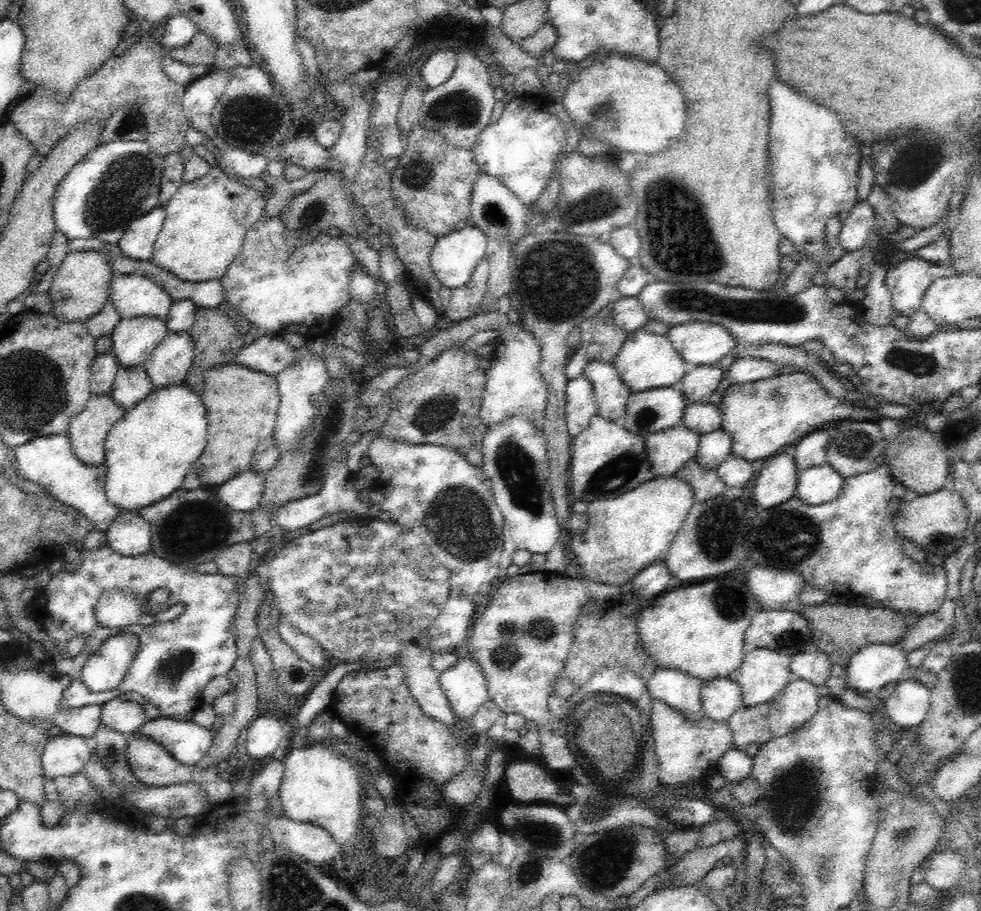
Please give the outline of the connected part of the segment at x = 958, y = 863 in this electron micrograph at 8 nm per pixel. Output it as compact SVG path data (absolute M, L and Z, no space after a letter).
M933 852L921 863L920 871L924 876L923 882L932 886L936 891L946 891L950 882L958 878L958 872L963 872L963 861L958 852Z

